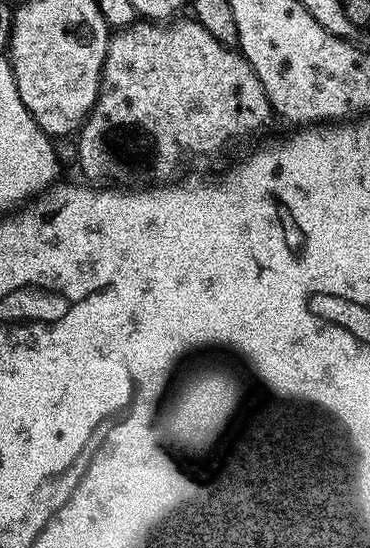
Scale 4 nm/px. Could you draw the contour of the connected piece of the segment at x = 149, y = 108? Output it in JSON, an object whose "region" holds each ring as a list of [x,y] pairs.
{"region":[[[138,19],[111,36],[98,98],[76,134],[78,165],[87,182],[106,183],[109,177],[122,187],[153,187],[169,182],[189,153],[210,157],[230,140],[242,141],[249,133],[260,132],[272,118],[264,87],[241,52],[222,45],[197,20],[178,20],[182,19],[169,23]]]}

